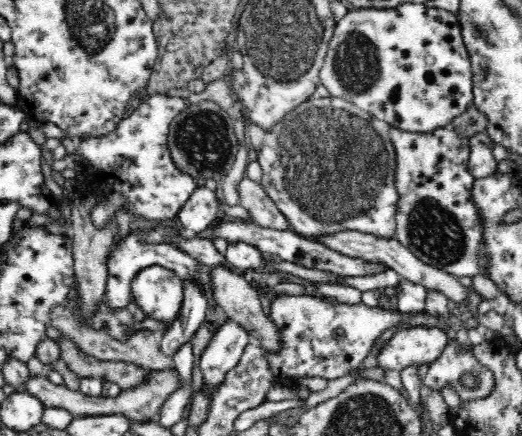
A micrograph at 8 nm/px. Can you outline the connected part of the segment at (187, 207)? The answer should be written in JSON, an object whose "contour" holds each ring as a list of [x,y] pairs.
{"contour":[[[198,186],[177,213],[178,221],[184,228],[195,232],[204,231],[216,220],[216,212],[219,210],[217,201],[220,197],[219,191]]]}

